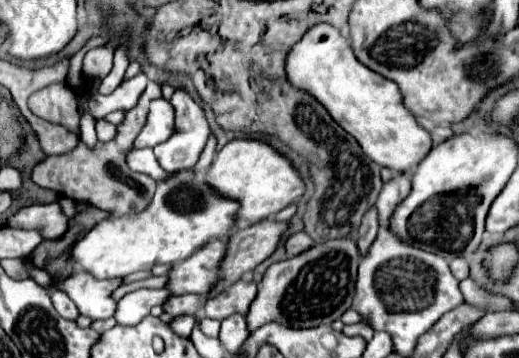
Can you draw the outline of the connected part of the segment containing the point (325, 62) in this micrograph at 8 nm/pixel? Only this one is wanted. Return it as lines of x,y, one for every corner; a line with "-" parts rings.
312,27
292,47
286,59
286,73
294,87
302,87
314,95
330,111
332,119
348,131
360,143
362,151
380,167
410,173
432,149
430,133
406,109
398,85
362,65
336,27

